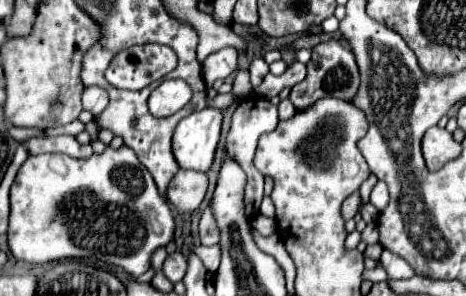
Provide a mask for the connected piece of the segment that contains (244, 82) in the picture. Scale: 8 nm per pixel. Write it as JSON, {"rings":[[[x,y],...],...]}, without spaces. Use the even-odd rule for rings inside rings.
{"rings":[[[238,70],[234,84],[232,84],[232,94],[234,96],[246,96],[252,92],[252,84],[250,84],[250,72],[248,70]]]}

